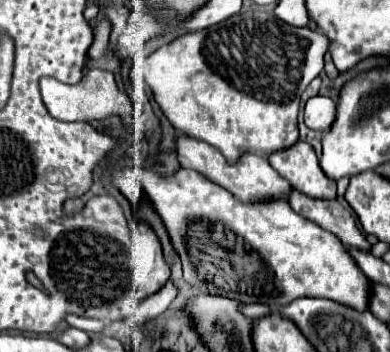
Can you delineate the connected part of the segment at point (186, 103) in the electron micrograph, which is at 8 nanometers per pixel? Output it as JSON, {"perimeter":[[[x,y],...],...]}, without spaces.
{"perimeter":[[[271,16],[265,26],[259,28],[243,28],[239,24],[235,28],[235,18],[231,18],[215,24],[213,28],[179,36],[163,48],[157,48],[149,58],[145,58],[143,76],[153,90],[155,102],[161,106],[163,114],[177,132],[215,146],[229,164],[235,164],[243,154],[271,156],[273,152],[287,150],[299,142],[297,114],[301,94],[323,70],[325,52],[327,40],[323,40],[323,34],[317,30],[291,26],[275,16]]]}

